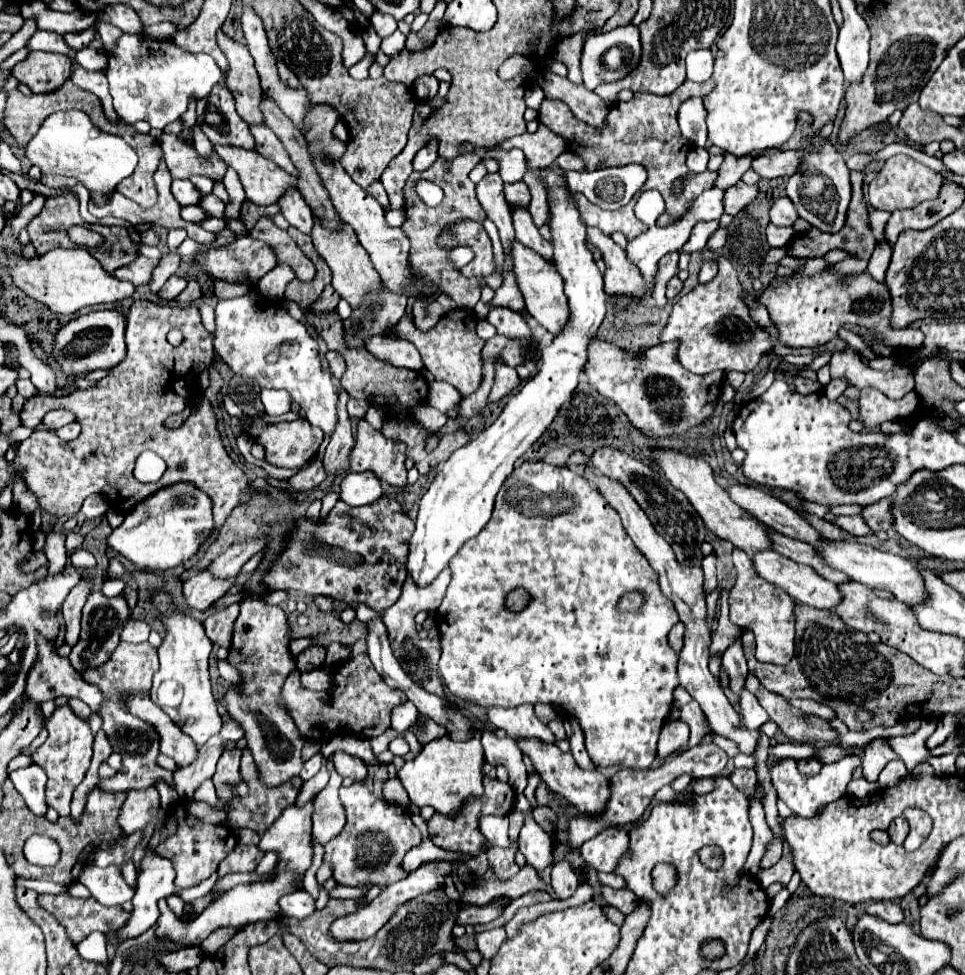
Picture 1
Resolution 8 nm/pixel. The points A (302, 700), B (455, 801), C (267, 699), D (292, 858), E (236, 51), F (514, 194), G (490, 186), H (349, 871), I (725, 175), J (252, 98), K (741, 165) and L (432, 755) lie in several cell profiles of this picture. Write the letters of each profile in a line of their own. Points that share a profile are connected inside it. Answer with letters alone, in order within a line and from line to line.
A
B L
C
D
E J
F
G
H
I K

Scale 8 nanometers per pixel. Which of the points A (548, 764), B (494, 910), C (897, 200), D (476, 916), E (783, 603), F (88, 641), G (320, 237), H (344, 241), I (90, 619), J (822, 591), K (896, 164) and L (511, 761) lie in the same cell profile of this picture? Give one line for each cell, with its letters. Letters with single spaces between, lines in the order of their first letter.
A
B D
C K
E
F I
G H
J
L

